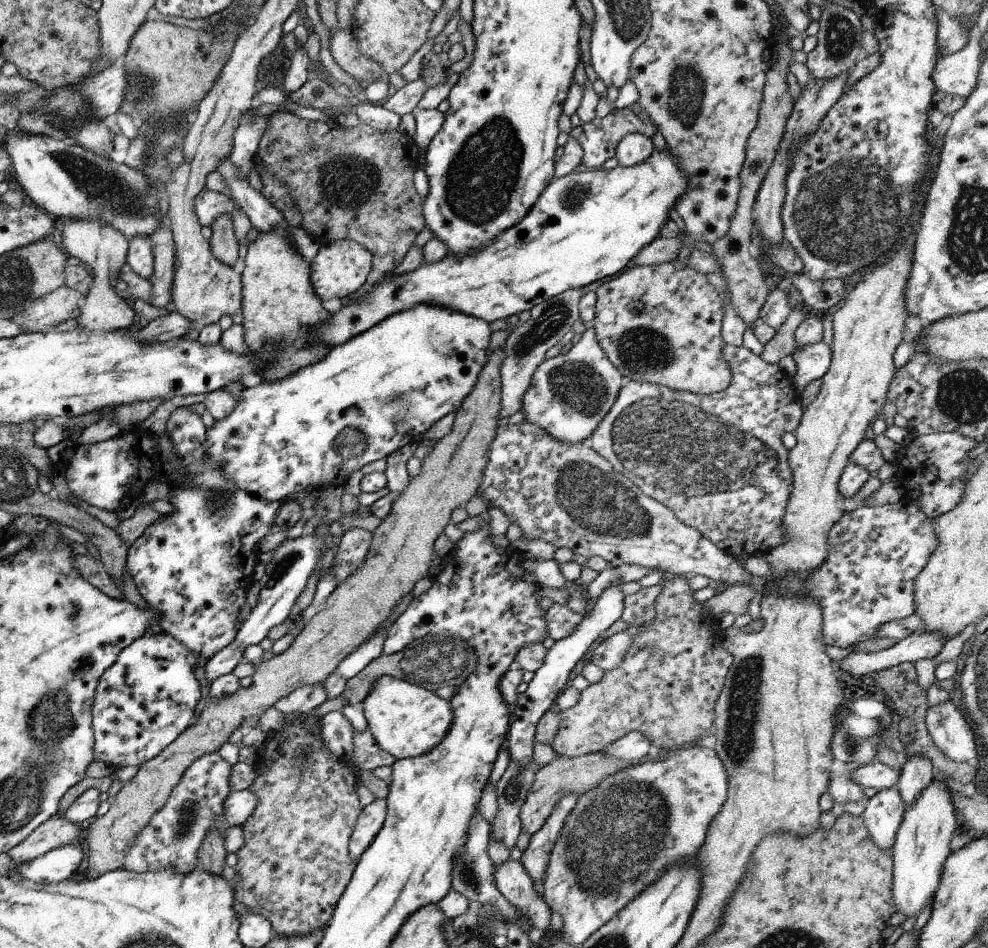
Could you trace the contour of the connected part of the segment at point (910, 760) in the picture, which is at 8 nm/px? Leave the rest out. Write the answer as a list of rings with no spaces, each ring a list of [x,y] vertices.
[[[921,754],[902,757],[903,766],[900,768],[899,780],[894,786],[901,796],[905,810],[907,810],[931,782],[935,768],[932,765],[932,760]]]

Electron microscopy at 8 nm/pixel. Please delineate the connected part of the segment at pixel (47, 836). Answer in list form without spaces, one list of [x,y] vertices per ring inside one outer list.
[[[60,814],[48,818],[35,827],[35,830],[15,844],[7,855],[16,863],[29,862],[53,848],[71,844],[75,840],[82,840],[85,833],[84,825],[66,821]]]

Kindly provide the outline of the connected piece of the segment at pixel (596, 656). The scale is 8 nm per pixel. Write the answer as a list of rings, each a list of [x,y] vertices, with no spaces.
[[[610,631],[596,642],[589,652],[589,660],[601,670],[613,670],[623,662],[625,652],[631,646],[633,635],[625,631]]]

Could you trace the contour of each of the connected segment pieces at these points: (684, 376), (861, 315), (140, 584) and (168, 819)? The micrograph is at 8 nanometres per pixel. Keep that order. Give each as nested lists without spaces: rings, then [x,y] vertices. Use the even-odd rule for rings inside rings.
[[[677,259],[658,265],[638,265],[605,281],[594,293],[595,340],[624,381],[647,382],[655,386],[667,386],[669,390],[702,395],[715,394],[729,386],[731,370],[722,358],[721,297],[704,274]]]
[[[904,239],[895,246],[889,254],[889,259],[881,265],[874,265],[865,270],[860,281],[847,291],[841,302],[843,306],[832,314],[832,340],[831,360],[825,374],[820,378],[821,386],[817,396],[803,410],[798,424],[794,427],[792,435],[796,444],[788,450],[787,464],[791,468],[791,494],[787,498],[785,514],[783,514],[783,544],[777,548],[771,548],[763,556],[769,565],[769,575],[773,578],[785,576],[787,572],[793,572],[795,576],[809,574],[811,570],[819,568],[823,564],[823,558],[827,558],[828,533],[831,526],[841,518],[844,513],[843,496],[837,490],[837,484],[843,468],[849,462],[849,454],[855,450],[855,446],[866,436],[869,436],[869,426],[873,418],[883,411],[886,402],[886,394],[895,374],[893,368],[893,351],[901,342],[904,320],[908,316],[905,308],[905,290],[907,290],[907,278],[913,264],[913,245]]]
[[[178,407],[171,412],[164,432],[180,460],[184,470],[181,478],[185,482],[174,482],[168,488],[167,502],[173,506],[173,512],[160,515],[128,546],[126,573],[131,576],[146,606],[155,610],[158,632],[169,634],[175,642],[181,642],[187,650],[199,654],[199,658],[209,660],[235,640],[243,622],[237,616],[246,602],[246,590],[253,583],[251,576],[259,560],[257,542],[270,533],[280,503],[255,498],[237,488],[232,479],[223,478],[223,474],[207,462],[207,454],[203,454],[205,431],[201,418],[191,408]]]
[[[217,751],[203,754],[191,762],[177,786],[171,790],[163,808],[151,816],[147,826],[135,836],[135,842],[131,842],[131,848],[122,858],[122,868],[139,873],[171,868],[187,874],[198,867],[197,850],[207,830],[217,830],[223,837],[228,827],[223,816],[223,800],[231,791],[230,773],[231,765]]]

